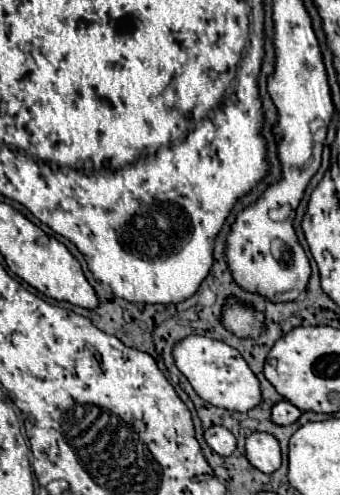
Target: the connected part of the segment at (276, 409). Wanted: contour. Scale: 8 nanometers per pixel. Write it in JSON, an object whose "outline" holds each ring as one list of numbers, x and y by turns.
{"outline":[[279,401,271,409,271,421,275,425,291,425,299,419,299,415,301,411,295,405,291,405,289,401]]}

